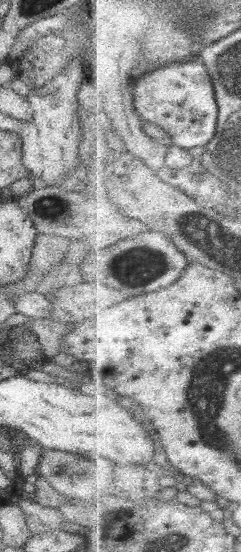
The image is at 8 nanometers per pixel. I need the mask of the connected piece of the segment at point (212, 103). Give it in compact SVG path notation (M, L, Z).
M199 58L170 63L145 75L135 85L134 100L137 111L151 123L166 129L173 136L174 145L179 147L207 147L219 131L220 103L216 83L205 62Z

